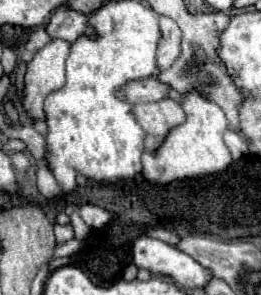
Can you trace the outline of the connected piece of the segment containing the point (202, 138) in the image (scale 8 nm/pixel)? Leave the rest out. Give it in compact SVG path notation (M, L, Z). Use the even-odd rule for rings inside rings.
M197 90L183 92L181 96L181 108L185 110L187 120L181 126L175 126L155 152L143 154L143 172L145 178L151 182L167 184L173 180L215 174L223 172L231 164L231 154L223 144L223 132L229 128L225 112Z

